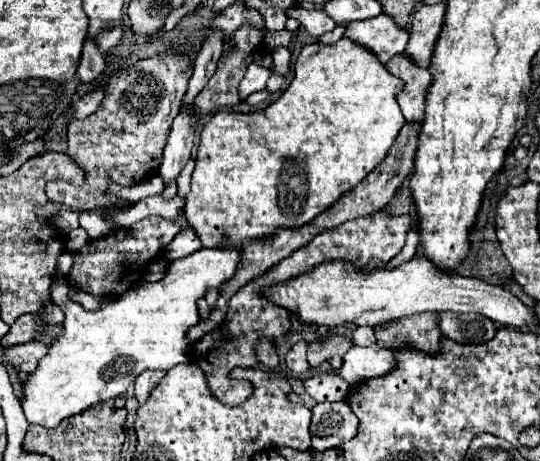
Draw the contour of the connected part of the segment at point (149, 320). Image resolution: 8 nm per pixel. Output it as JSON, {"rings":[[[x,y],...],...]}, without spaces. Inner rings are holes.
{"rings":[[[202,248],[202,250],[198,250],[198,252],[194,252],[194,254],[186,256],[186,258],[180,258],[180,260],[170,262],[168,272],[166,272],[166,276],[164,276],[160,282],[138,282],[138,284],[134,284],[130,290],[126,290],[124,294],[114,296],[114,298],[108,298],[108,300],[102,300],[100,308],[96,308],[96,310],[84,310],[80,304],[72,302],[67,296],[68,280],[66,278],[56,277],[51,284],[51,298],[60,308],[64,308],[66,320],[64,320],[64,326],[62,326],[62,334],[60,334],[56,340],[52,340],[48,354],[40,360],[40,364],[36,366],[36,370],[34,370],[34,372],[24,380],[24,384],[22,384],[22,394],[24,394],[24,398],[20,400],[20,404],[22,404],[22,410],[24,410],[24,416],[26,416],[28,424],[36,424],[36,426],[44,426],[44,428],[56,428],[64,418],[76,416],[76,414],[80,414],[80,412],[84,412],[84,410],[88,410],[88,408],[92,408],[92,406],[96,406],[96,404],[100,404],[100,402],[108,402],[108,400],[112,398],[112,396],[110,396],[112,392],[116,392],[116,390],[122,392],[122,390],[124,390],[124,386],[116,386],[116,384],[130,384],[130,382],[136,380],[136,376],[138,376],[140,372],[144,372],[144,370],[170,370],[170,368],[176,366],[176,364],[188,362],[192,342],[186,338],[186,332],[188,332],[190,326],[194,326],[194,324],[198,322],[196,300],[206,294],[206,288],[210,288],[210,286],[212,286],[212,288],[220,288],[222,282],[230,280],[230,278],[234,276],[234,270],[236,270],[238,262],[240,262],[240,252],[238,252],[236,248],[216,248],[216,250]],[[104,372],[106,372],[106,378],[112,380],[112,386],[104,386],[104,380],[106,380],[106,378],[104,378]]]}

